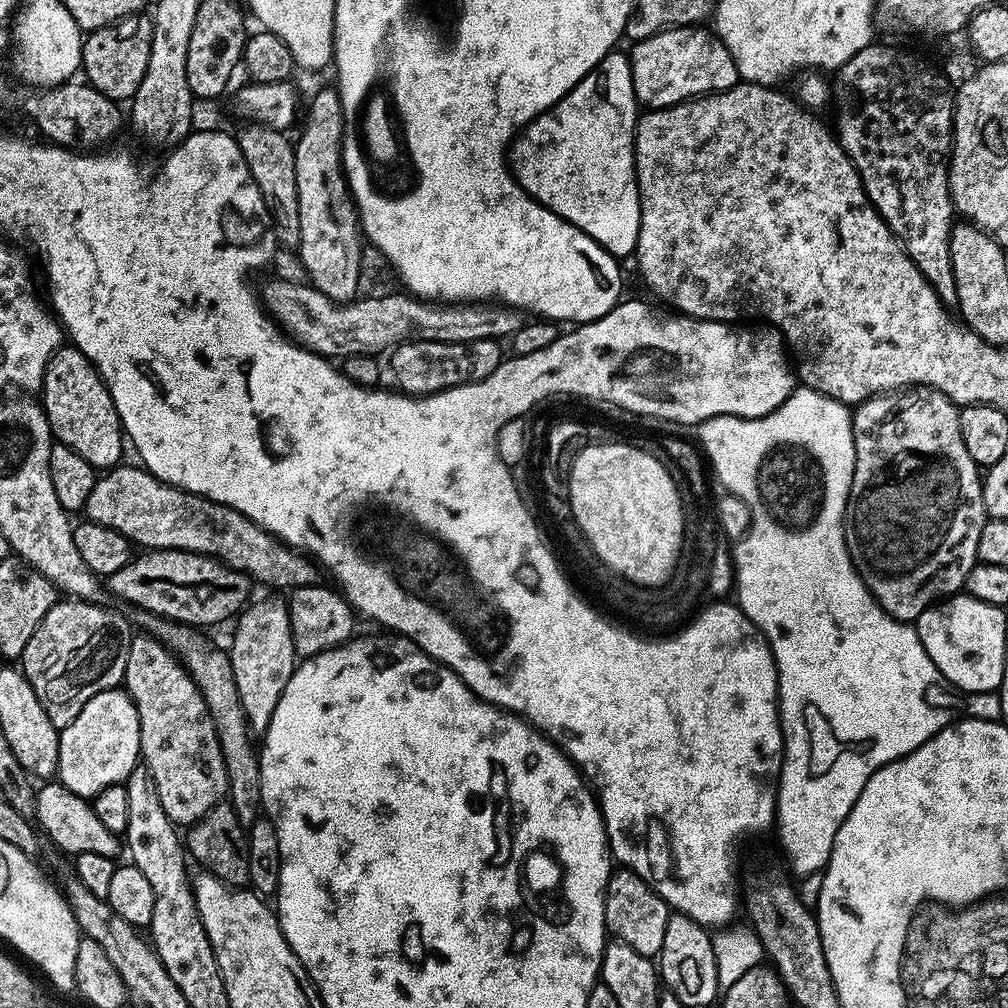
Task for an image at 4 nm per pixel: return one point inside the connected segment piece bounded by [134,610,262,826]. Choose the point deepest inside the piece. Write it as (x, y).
(210, 667)

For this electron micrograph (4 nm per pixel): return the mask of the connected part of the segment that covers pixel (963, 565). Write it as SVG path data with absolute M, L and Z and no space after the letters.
M913 386L886 392L879 396L871 396L868 400L863 400L861 404L855 405L852 412L852 433L856 457L854 458L854 478L848 491L848 505L844 511L844 541L856 572L870 590L873 598L879 602L881 610L889 612L895 620L915 622L926 609L931 608L941 598L948 598L959 593L963 589L970 570L978 563L976 559L978 537L982 534L982 526L986 519L984 490L978 466L970 458L970 450L966 450L966 442L962 442L960 408L933 388Z

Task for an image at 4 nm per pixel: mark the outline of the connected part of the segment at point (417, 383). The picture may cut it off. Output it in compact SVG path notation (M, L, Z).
M479 340L473 344L443 344L442 342L414 342L413 344L397 344L391 349L392 376L396 379L395 387L401 393L409 396L429 396L435 392L441 392L447 388L453 388L459 384L469 384L475 380L484 380L486 374L490 374L502 359L501 345L495 340Z

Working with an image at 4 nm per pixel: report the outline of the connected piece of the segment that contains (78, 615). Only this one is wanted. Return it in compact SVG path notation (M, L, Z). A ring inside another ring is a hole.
M64 598L57 602L42 618L42 622L34 630L30 642L26 642L26 650L22 657L22 671L30 682L34 694L38 694L38 702L50 714L50 722L58 729L65 728L74 718L78 718L78 710L107 688L118 688L124 683L124 671L130 654L133 625L120 612L111 612L108 608L87 600L73 600Z

